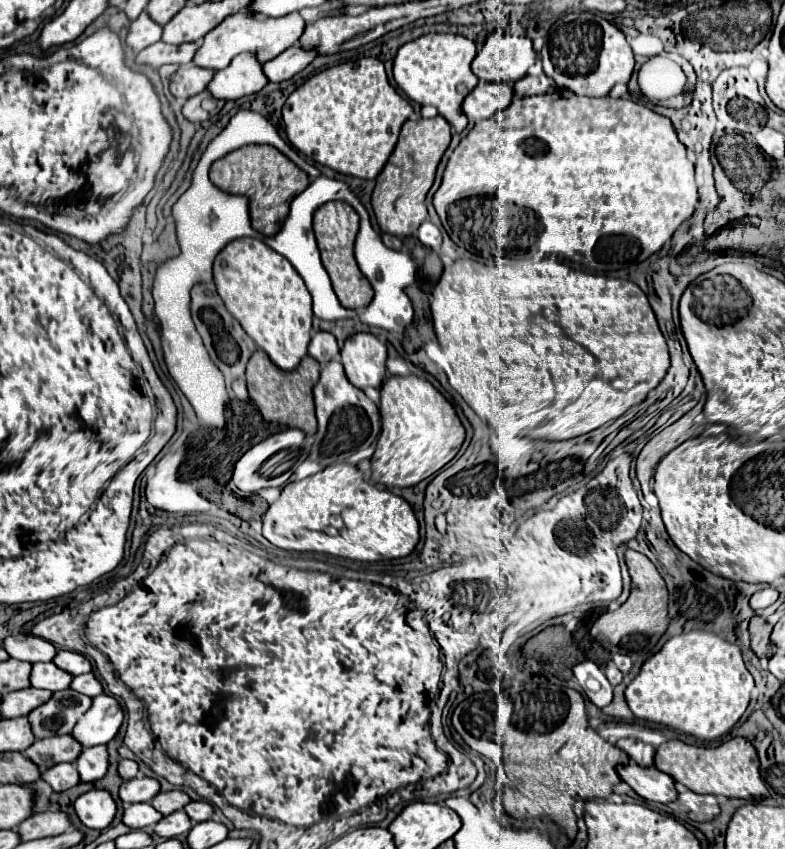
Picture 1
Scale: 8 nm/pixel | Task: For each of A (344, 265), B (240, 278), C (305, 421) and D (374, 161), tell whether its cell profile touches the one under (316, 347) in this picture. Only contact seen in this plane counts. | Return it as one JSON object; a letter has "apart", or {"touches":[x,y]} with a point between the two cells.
{"A":"apart","B":{"touches":[308,343]},"C":{"touches":[316,360]},"D":"apart"}

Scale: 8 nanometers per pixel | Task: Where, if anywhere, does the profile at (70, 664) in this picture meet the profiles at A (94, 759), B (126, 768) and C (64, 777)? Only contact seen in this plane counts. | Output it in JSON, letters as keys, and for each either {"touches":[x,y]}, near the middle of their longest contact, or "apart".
{"A":"apart","B":"apart","C":"apart"}

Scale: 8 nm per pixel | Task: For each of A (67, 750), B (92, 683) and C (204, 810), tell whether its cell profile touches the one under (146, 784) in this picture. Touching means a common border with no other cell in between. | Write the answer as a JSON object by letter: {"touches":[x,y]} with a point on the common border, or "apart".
{"A":"apart","B":"apart","C":"apart"}

